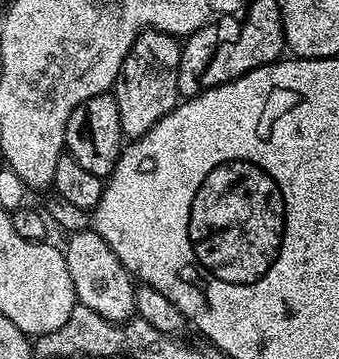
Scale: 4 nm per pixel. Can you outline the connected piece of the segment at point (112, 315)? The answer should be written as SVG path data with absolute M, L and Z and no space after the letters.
M94 230L72 232L66 237L65 255L69 266L69 278L73 278L73 290L78 303L89 306L93 314L111 320L115 324L124 323L136 315L136 281L130 272L121 266L117 254L109 250L109 242L101 238Z

